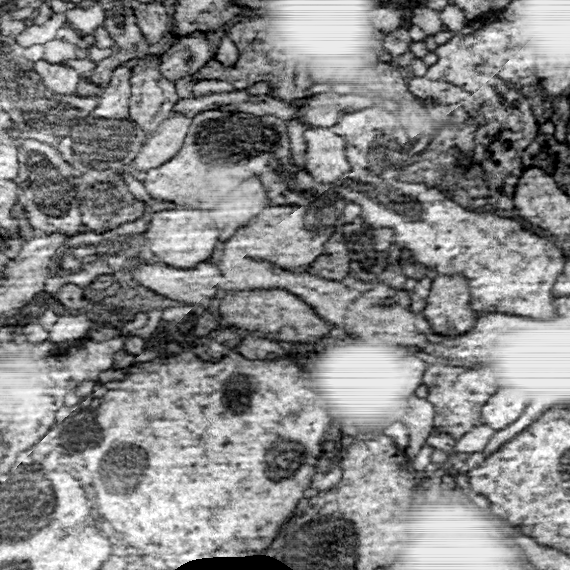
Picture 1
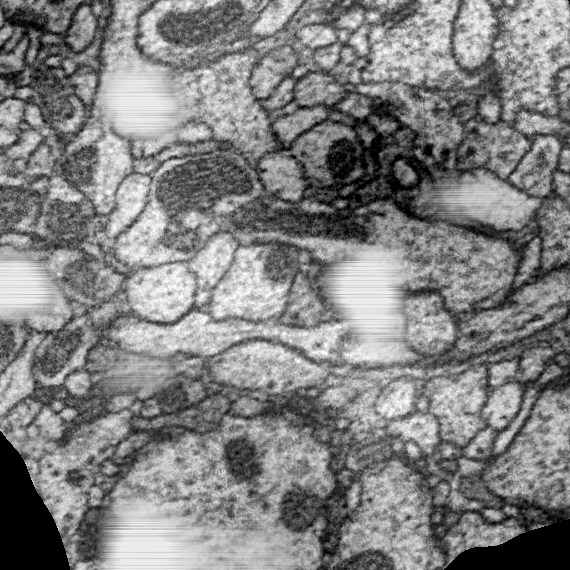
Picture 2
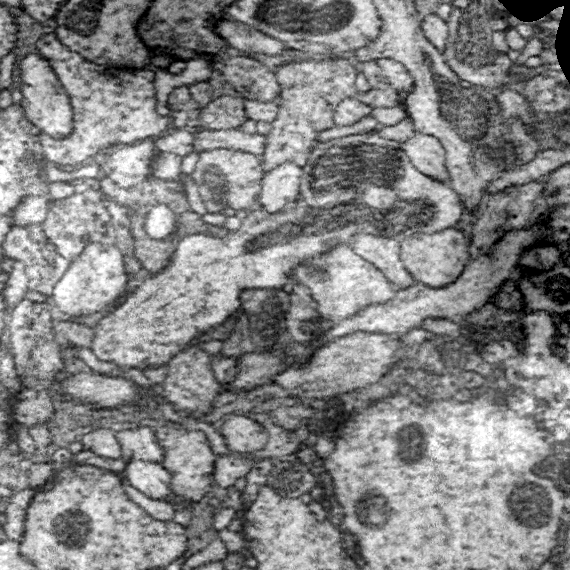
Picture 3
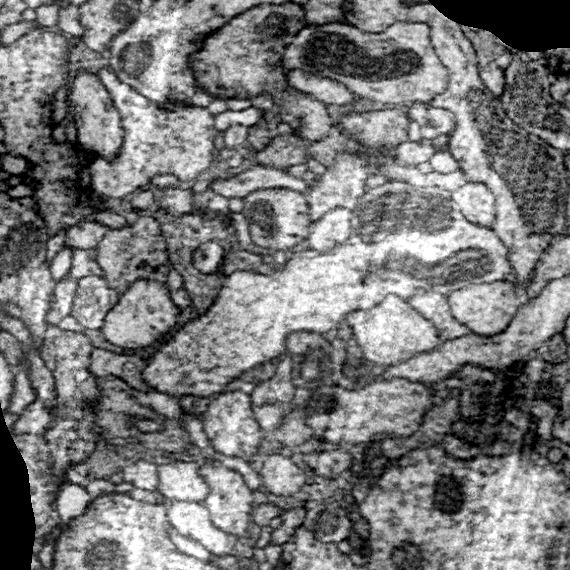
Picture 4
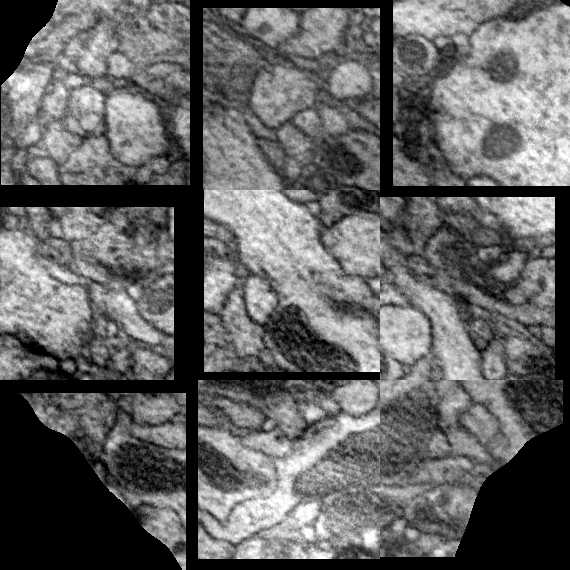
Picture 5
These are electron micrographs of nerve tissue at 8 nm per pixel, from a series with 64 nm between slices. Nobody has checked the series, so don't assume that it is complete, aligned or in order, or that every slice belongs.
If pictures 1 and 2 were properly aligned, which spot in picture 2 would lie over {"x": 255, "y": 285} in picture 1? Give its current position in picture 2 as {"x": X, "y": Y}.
{"x": 234, "y": 347}

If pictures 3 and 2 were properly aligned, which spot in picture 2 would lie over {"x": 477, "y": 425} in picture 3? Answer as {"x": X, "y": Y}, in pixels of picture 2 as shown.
{"x": 170, "y": 465}

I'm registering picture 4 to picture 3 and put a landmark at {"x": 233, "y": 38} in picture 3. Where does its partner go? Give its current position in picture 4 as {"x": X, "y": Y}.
{"x": 291, "y": 80}

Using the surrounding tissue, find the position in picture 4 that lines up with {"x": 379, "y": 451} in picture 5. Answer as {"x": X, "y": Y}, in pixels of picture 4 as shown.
{"x": 522, "y": 165}

